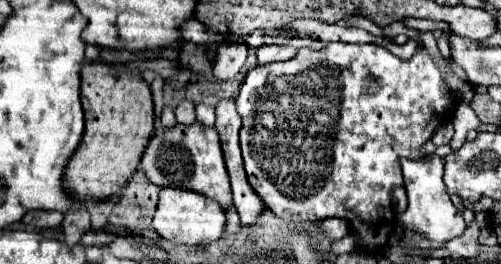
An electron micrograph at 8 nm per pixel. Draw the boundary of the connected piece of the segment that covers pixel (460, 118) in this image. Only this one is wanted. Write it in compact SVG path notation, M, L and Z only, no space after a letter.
M461 103L461 105L457 107L457 113L453 113L453 127L455 127L455 135L453 135L453 139L451 139L453 151L457 151L457 149L465 143L465 137L467 137L467 133L469 133L471 129L479 131L481 125L483 125L483 123L475 117L473 109L471 109L469 105Z

